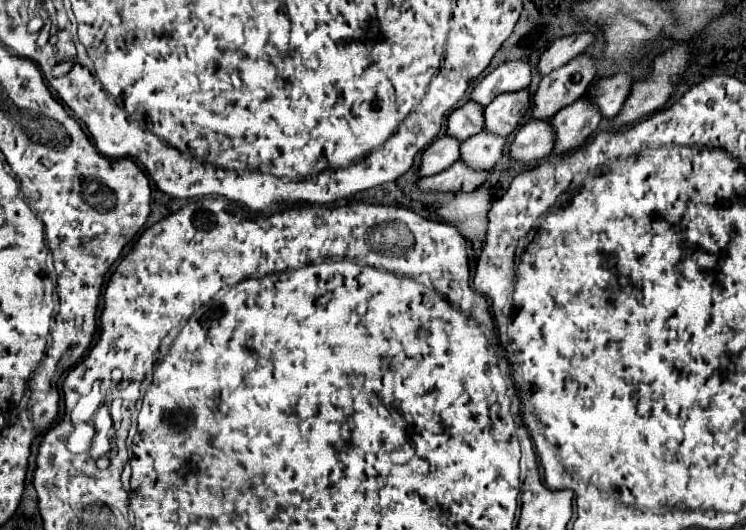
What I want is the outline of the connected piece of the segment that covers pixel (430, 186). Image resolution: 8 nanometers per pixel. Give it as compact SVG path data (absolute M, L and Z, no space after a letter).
M457 160L447 170L421 178L417 186L421 190L437 190L437 192L473 192L485 184L493 170L473 170L465 166L463 160Z

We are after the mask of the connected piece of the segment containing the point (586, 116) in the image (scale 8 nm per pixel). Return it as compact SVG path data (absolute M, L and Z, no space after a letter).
M583 94L583 98L561 108L553 116L553 128L555 128L553 154L565 154L581 146L599 128L599 122L601 122L601 110L593 102L593 98L589 98L589 94Z

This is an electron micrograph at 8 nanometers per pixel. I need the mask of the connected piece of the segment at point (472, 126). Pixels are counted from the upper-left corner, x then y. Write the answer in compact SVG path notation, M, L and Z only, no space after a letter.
M473 100L463 104L461 108L453 110L449 120L447 120L447 134L453 134L459 140L467 140L469 136L477 134L485 126L485 108Z

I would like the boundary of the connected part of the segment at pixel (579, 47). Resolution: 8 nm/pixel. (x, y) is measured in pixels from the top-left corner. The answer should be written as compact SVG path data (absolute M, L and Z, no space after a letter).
M595 32L571 34L571 36L563 36L563 38L555 40L555 42L541 54L539 72L541 72L541 74L549 74L551 70L555 70L555 68L563 66L565 62L569 62L573 56L585 52L595 40L597 40Z

